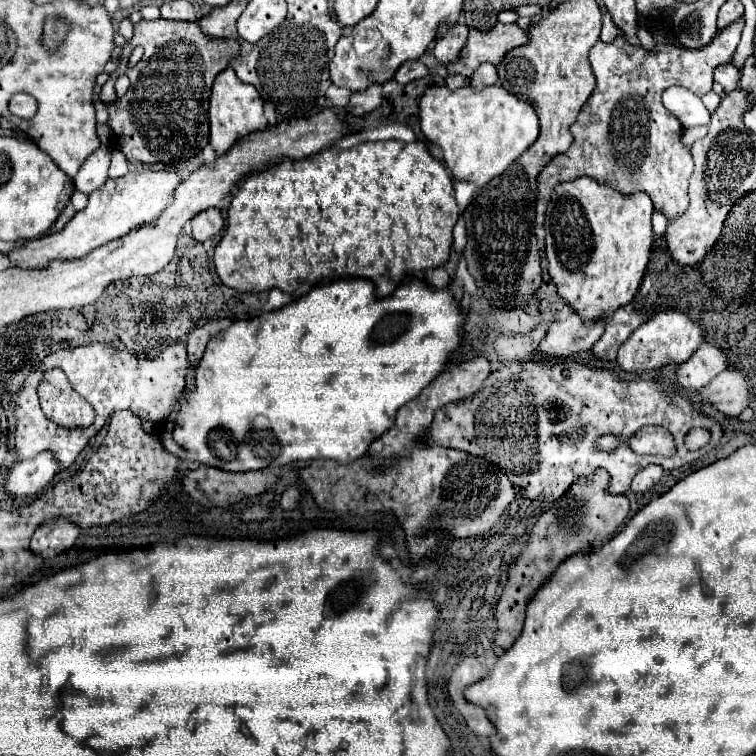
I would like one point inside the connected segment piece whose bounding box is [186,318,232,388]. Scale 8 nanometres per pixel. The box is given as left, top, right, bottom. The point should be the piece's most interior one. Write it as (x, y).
(197, 339)

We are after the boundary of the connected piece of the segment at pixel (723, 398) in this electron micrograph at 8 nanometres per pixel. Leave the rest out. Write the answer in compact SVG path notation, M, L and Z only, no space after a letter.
M728 368L722 374L718 374L710 384L700 388L698 394L700 394L700 402L710 404L724 416L732 416L732 418L736 418L750 402L748 382L742 376L742 372L734 368L732 370Z

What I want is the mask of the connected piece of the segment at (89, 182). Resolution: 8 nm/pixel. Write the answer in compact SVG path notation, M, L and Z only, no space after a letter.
M100 146L96 152L92 152L86 158L78 176L74 178L76 190L80 190L84 194L90 194L92 190L100 188L108 178L108 164L110 164L110 148Z

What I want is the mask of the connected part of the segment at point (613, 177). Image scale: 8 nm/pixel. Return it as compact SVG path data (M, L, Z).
M744 18L732 22L708 46L698 50L688 50L668 40L662 24L652 30L658 44L656 52L630 46L626 40L616 40L612 44L598 42L590 50L596 88L570 128L574 142L568 152L558 154L538 176L536 224L544 224L554 186L580 176L590 176L598 184L610 184L626 196L646 192L652 198L654 210L660 210L668 222L684 214L688 206L688 178L694 170L694 162L690 148L682 144L680 120L662 104L662 92L674 84L686 86L694 94L710 92L714 68L730 62L740 42L742 28Z

